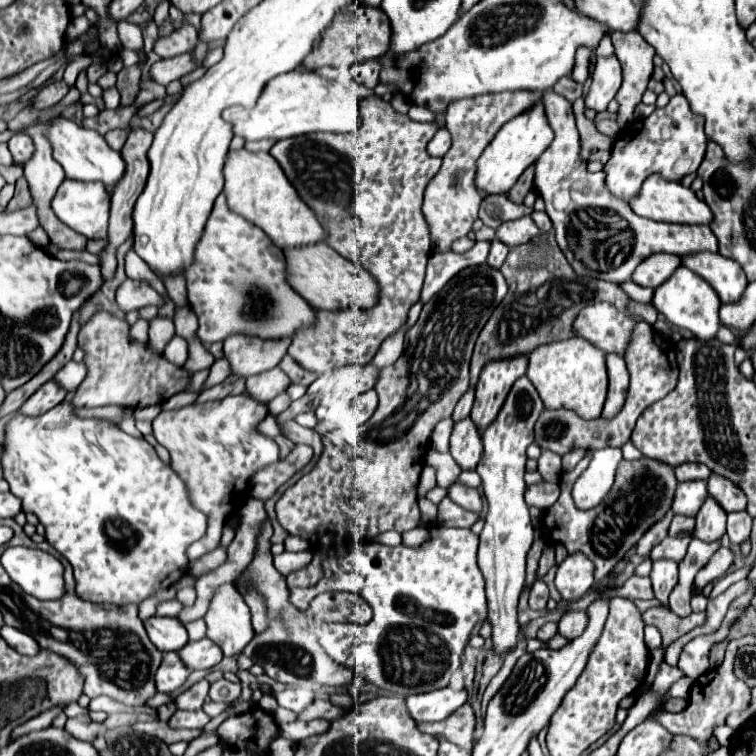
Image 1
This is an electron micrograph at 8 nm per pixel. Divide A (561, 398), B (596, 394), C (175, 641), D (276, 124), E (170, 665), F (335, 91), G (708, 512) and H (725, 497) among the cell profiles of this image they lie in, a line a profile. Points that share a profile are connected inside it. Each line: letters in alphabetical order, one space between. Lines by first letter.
A B
C
D F
E
G
H

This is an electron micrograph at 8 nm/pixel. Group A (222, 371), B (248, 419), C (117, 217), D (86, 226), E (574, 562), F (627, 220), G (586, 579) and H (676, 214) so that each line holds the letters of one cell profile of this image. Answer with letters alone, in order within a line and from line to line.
A
B
C
D
E G
F
H

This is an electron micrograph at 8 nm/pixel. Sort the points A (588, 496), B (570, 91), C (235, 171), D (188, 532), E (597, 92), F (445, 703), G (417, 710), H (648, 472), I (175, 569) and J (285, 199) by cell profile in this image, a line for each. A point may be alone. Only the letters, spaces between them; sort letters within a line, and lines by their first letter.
A
B
C J
D I
E
F G
H

